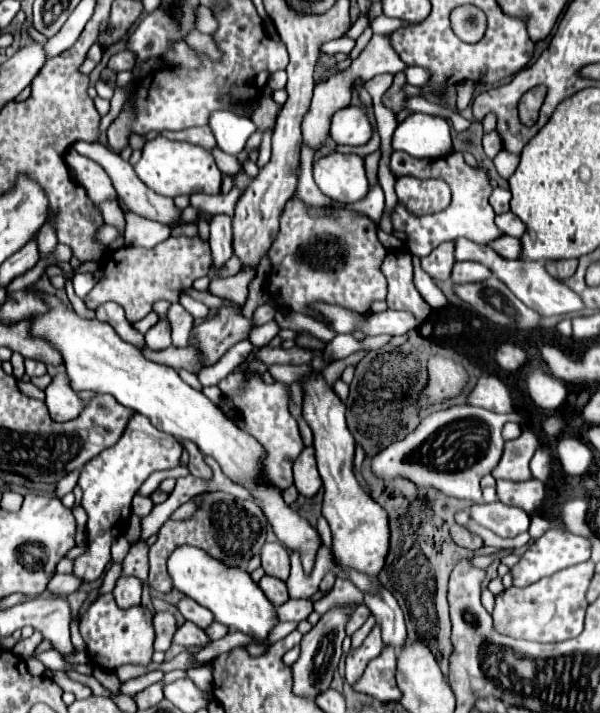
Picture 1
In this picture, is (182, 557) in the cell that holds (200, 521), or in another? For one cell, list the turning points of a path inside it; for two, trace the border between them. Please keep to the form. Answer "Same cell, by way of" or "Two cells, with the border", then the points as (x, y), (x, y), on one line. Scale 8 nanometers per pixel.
Two cells, with the border (173, 583), (167, 570), (167, 560), (179, 546), (189, 545), (198, 547), (198, 549), (202, 549), (202, 551), (206, 551), (208, 555), (214, 557)

